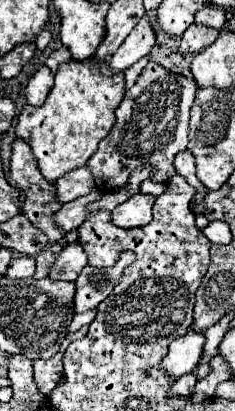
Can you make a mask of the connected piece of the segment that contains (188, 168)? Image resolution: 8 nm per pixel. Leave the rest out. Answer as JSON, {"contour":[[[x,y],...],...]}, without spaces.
{"contour":[[[188,149],[176,155],[176,159],[174,159],[174,167],[176,167],[176,171],[178,171],[178,173],[182,173],[182,175],[186,177],[186,181],[188,181],[194,189],[200,189],[200,187],[202,187],[202,183],[200,183],[200,181],[198,181],[198,177],[196,177],[194,157],[192,157],[192,153],[190,153]]]}

